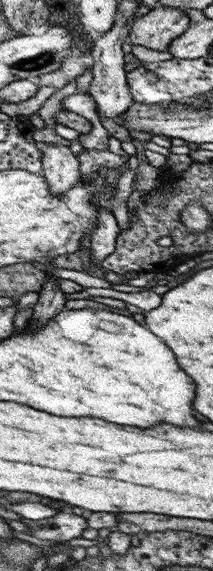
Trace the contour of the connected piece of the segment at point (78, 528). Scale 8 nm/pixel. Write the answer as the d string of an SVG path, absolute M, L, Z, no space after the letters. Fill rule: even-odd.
M57 512L51 518L41 520L27 520L18 517L26 525L27 534L43 540L64 541L79 538L81 532L87 528L87 521L83 516L67 512Z

